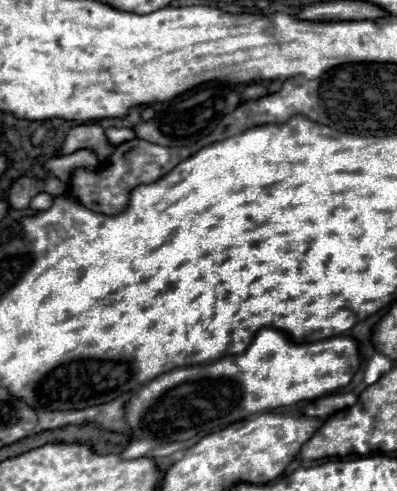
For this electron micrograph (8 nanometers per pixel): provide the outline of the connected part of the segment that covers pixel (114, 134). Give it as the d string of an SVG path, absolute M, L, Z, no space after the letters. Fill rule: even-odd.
M108 128L106 136L112 144L122 144L122 142L128 142L128 140L136 138L136 134L130 128Z

